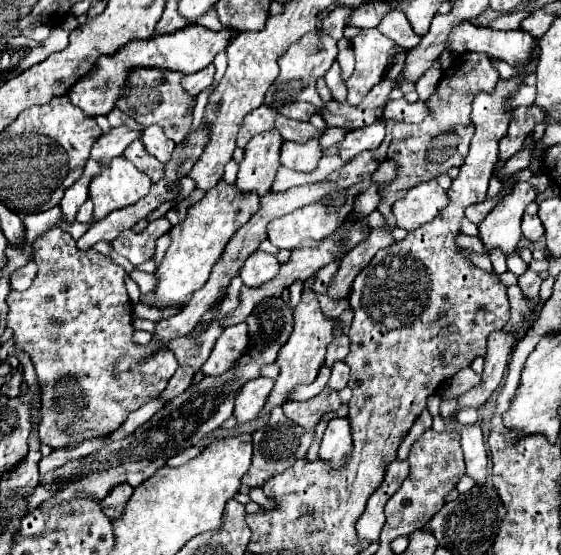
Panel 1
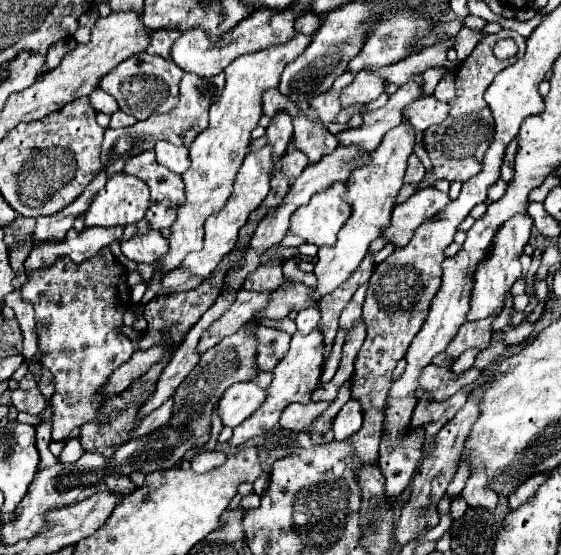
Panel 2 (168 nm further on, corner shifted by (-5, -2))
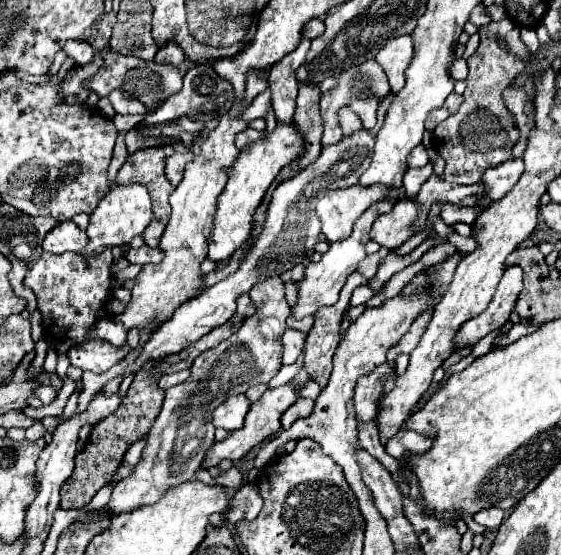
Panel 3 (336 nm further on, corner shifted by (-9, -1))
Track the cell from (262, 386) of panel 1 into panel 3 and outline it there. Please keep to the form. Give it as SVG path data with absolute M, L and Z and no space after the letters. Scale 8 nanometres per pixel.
M244 393L232 395L220 407L216 407L216 411L212 415L212 423L214 423L214 427L222 427L226 431L236 431L244 425L244 417L246 417L248 409L250 409L250 399Z

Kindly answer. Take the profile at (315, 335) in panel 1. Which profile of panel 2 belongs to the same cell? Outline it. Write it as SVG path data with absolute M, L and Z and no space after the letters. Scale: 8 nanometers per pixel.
M316 328L312 330L308 336L302 336L300 332L296 332L292 336L292 342L290 342L290 350L288 354L280 360L280 364L272 370L272 382L270 386L266 388L266 398L264 402L258 406L258 412L254 412L252 416L248 416L238 428L234 428L234 434L230 438L230 446L242 446L246 444L248 440L256 438L256 436L262 436L262 434L270 434L276 430L278 426L278 420L280 420L280 414L284 412L284 408L292 402L302 402L302 404L308 404L310 402L310 394L312 390L318 386L320 382L320 366L324 362L324 342L322 342L322 332Z

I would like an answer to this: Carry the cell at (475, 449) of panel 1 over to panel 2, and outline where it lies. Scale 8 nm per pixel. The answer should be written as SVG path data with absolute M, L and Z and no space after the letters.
M482 466L474 468L466 488L462 490L462 498L468 502L470 508L484 508L488 512L494 512L496 504L498 504L498 496L488 488L488 480L486 480L486 472Z

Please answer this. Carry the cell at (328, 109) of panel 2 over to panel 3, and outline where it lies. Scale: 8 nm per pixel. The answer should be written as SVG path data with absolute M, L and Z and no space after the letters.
M342 109L342 111L338 113L338 121L340 121L340 125L342 125L342 131L344 131L346 135L350 135L352 131L360 129L362 123L360 123L358 117L346 117L346 113L348 113L348 109Z

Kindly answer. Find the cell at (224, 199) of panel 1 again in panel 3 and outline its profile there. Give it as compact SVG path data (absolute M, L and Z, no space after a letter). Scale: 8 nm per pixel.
M278 125L272 133L264 135L264 139L250 143L240 151L240 157L236 159L234 173L228 179L228 185L218 197L218 211L214 215L212 231L210 231L210 245L208 245L208 259L214 263L228 261L234 251L248 239L250 235L250 221L260 205L264 193L272 185L274 177L282 167L298 159L302 153L302 137L298 135L298 129L294 125Z

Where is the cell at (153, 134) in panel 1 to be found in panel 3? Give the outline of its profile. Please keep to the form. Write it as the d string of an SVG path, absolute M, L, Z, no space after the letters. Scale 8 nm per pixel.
M191 151L175 152L166 159L166 177L178 185L182 181L182 173L184 173L184 165L194 159L195 155Z

